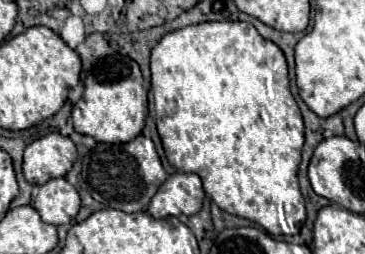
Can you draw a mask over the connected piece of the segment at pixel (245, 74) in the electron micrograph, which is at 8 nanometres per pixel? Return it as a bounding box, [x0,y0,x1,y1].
[151,21,306,237]

